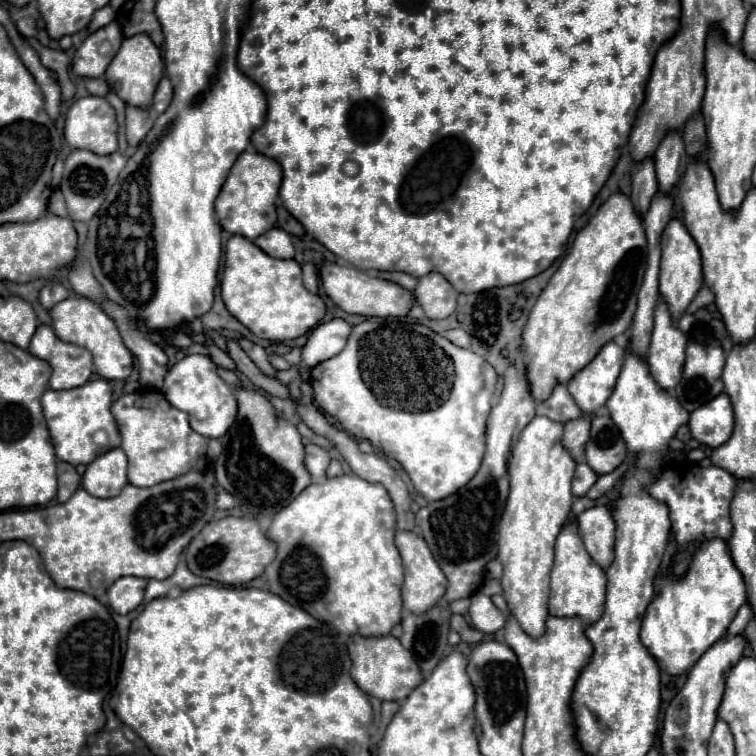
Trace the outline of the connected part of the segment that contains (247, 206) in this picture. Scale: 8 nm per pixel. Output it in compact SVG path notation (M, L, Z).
M254 151L240 153L214 203L216 217L222 229L230 233L240 233L248 239L256 239L268 229L272 229L276 223L276 197L278 197L280 181L282 181L282 173L276 161Z

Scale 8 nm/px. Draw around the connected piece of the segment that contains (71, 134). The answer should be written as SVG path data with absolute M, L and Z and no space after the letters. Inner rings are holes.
M82 97L66 113L64 139L72 149L108 155L118 149L116 111L104 97Z

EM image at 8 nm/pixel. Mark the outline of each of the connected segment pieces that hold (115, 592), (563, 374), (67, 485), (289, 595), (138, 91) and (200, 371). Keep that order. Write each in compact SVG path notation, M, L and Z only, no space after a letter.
M120 577L110 589L108 589L108 599L110 599L110 607L120 613L126 615L130 611L134 611L142 599L144 599L144 589L146 589L146 579L142 577Z
M614 193L610 195L602 205L600 209L596 211L596 215L578 231L576 239L574 239L574 245L570 249L570 253L564 257L560 269L552 275L548 287L540 293L536 305L532 307L532 313L528 317L528 323L524 327L524 337L522 337L522 363L528 371L528 381L532 381L532 393L536 397L536 401L544 401L544 397L548 397L548 393L552 393L552 385L556 383L568 383L584 365L588 365L588 361L592 361L592 357L596 357L596 353L608 343L612 341L616 335L622 335L630 329L630 321L636 313L636 297L638 297L638 289L642 285L642 279L644 279L644 243L646 243L646 233L644 233L644 225L642 225L642 217L634 211L634 205L630 201L630 197L626 197L624 193Z
M58 461L58 503L68 501L78 487L80 487L78 471L72 465Z
M338 475L326 477L322 483L310 483L292 503L276 513L268 529L268 537L278 545L276 559L264 571L268 589L328 623L338 633L358 633L364 637L388 635L392 627L400 623L402 613L400 589L404 583L404 569L394 545L396 531L394 505L380 483L364 481L358 475Z
M138 33L132 37L126 37L114 55L112 63L106 69L106 81L110 83L110 89L118 93L118 97L124 103L136 105L136 107L150 107L152 93L156 91L156 85L160 77L164 75L164 63L160 57L160 49L152 43L152 39L146 33Z
M186 355L182 361L174 363L164 377L162 393L176 409L190 415L192 429L204 437L222 437L236 419L234 391L220 379L216 363L206 355Z

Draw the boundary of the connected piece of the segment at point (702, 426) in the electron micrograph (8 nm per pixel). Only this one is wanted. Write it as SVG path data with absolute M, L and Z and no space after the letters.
M720 393L712 401L704 403L700 409L690 413L692 437L708 447L720 447L734 429L734 411L730 397Z

